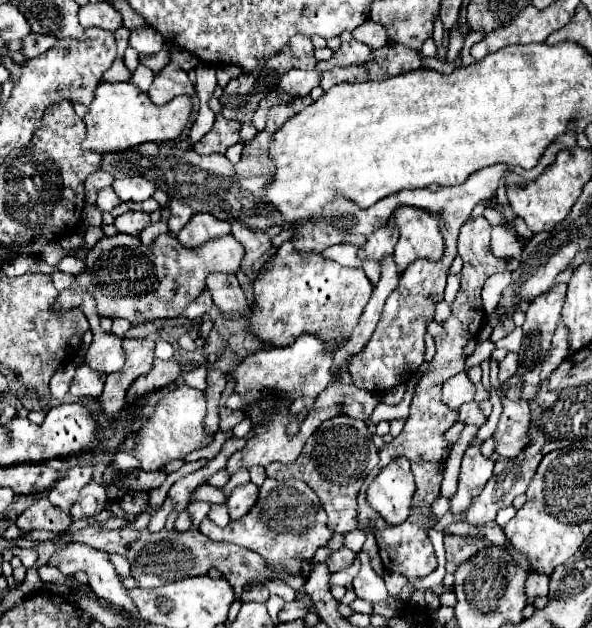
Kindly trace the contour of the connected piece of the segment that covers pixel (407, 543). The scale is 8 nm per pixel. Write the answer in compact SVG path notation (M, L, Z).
M377 513L375 515L375 537L377 537L377 547L379 547L379 553L381 553L383 567L387 571L403 573L409 579L409 583L415 583L419 577L425 577L431 571L435 571L437 557L433 553L433 545L425 547L429 543L429 537L427 537L427 531L419 525L417 519L393 527L393 525L387 525L383 521L383 517L379 517L379 513Z

